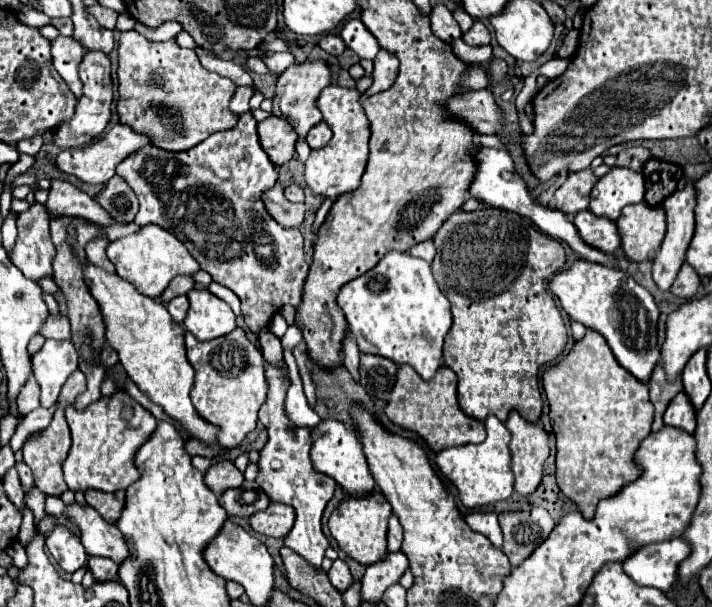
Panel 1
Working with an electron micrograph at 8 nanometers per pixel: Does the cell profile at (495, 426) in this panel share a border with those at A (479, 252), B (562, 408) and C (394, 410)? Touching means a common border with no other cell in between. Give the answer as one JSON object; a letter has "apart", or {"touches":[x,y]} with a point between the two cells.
{"A":{"touches":[496,418]},"B":"apart","C":{"touches":[469,443]}}

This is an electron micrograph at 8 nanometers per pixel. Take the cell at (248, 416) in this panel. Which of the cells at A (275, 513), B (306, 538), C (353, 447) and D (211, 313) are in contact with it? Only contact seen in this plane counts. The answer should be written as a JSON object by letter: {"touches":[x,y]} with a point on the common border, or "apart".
{"A":"apart","B":{"touches":[267,388]},"C":"apart","D":{"touches":[212,338]}}

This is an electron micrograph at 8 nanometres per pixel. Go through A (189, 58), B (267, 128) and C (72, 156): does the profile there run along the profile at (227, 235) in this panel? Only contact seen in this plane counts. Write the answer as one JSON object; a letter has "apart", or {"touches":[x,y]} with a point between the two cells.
{"A":{"touches":[196,144]},"B":{"touches":[263,148]},"C":{"touches":[130,155]}}

